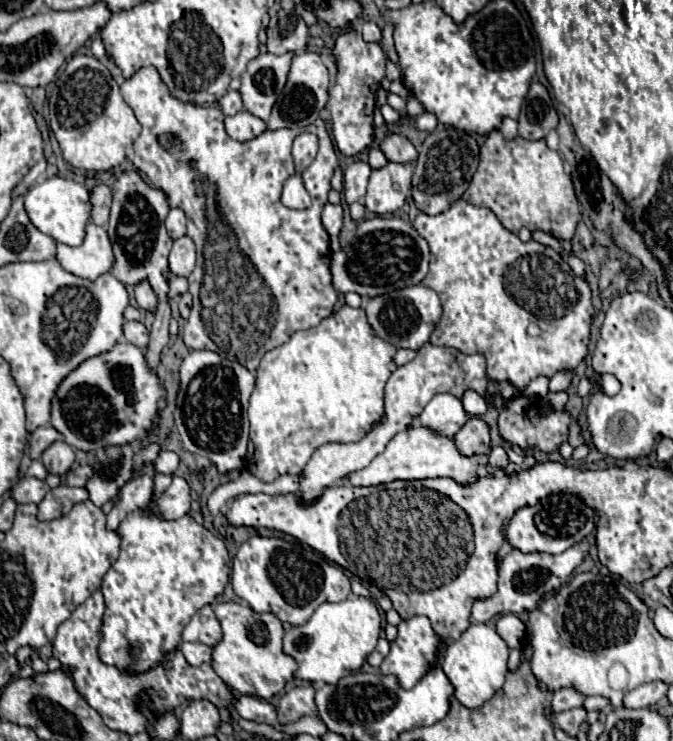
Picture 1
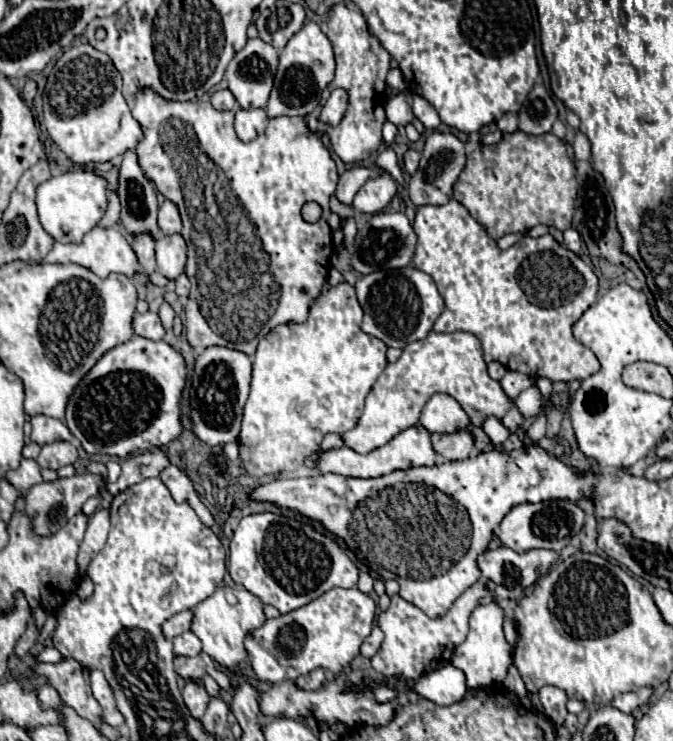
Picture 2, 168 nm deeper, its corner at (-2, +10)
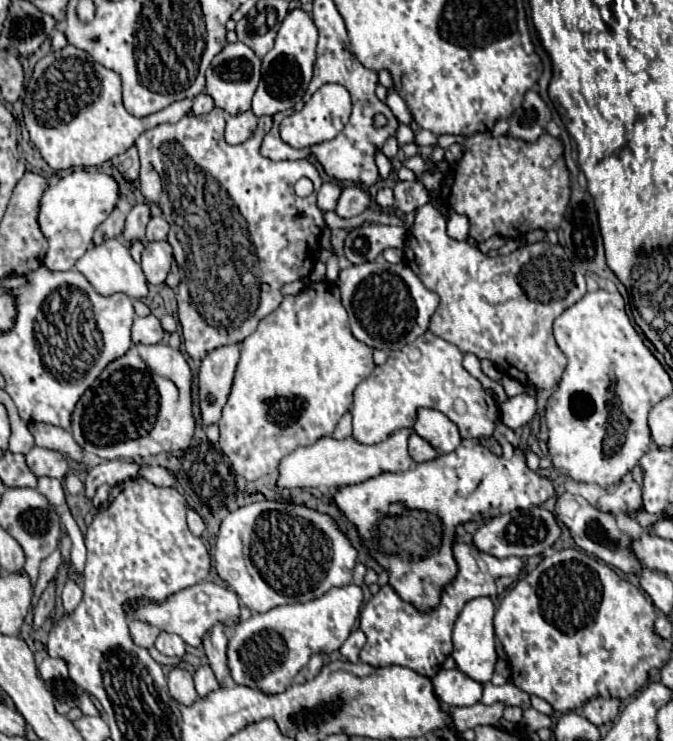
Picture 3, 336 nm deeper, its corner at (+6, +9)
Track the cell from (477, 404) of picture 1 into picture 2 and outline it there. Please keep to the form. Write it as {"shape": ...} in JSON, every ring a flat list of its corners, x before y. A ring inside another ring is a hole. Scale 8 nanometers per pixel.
{"shape":[[486,416,482,428,484,428,484,432,488,434,488,438,492,440,494,446,504,444,504,442,508,440,508,436,510,436,510,432,502,426,502,422,500,422,496,416]]}

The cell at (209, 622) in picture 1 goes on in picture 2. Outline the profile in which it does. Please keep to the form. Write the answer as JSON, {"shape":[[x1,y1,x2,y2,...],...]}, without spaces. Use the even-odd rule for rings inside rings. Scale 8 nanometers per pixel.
{"shape":[[190,610,178,612,178,614,172,616,170,620,166,620,166,624,164,624,164,628,162,628,164,636,166,636,168,640,172,640,174,636,178,636,178,634,182,634,182,632,188,632,190,626,192,626,192,618,194,618,194,614,192,614]]}

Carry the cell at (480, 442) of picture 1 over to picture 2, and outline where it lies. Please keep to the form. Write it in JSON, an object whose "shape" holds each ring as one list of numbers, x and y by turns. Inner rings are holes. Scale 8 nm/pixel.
{"shape":[[464,428,464,430,456,430,452,434,432,434,432,440,434,440,434,450,442,458,466,460,474,450,476,436,468,428]]}

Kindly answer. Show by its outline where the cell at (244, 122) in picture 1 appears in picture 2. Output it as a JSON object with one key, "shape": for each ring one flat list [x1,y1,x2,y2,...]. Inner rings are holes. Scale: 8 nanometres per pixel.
{"shape":[[244,108,236,110,234,128,242,142,254,140,258,134,264,132,266,124,268,124,268,116,264,110,244,110]]}

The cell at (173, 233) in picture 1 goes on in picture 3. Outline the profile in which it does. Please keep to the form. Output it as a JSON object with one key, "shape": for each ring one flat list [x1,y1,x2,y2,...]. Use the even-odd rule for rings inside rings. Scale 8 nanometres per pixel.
{"shape":[[152,217,146,227,146,241,162,241,168,235,168,223,164,217]]}

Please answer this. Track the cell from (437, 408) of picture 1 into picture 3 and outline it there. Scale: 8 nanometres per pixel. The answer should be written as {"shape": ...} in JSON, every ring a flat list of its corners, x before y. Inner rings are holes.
{"shape":[[422,409,422,413,418,413,414,431,440,453,452,453,462,441,458,427,444,413,432,409]]}

